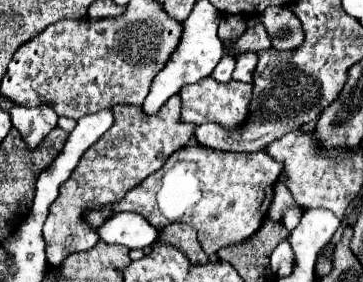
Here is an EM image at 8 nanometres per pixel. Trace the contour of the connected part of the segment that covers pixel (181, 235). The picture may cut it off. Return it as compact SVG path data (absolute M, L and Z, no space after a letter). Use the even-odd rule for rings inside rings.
M168 225L160 237L166 241L166 243L172 243L174 247L180 247L184 249L184 253L188 255L188 259L196 265L196 263L208 263L208 255L202 251L198 239L196 239L196 233L190 225Z

